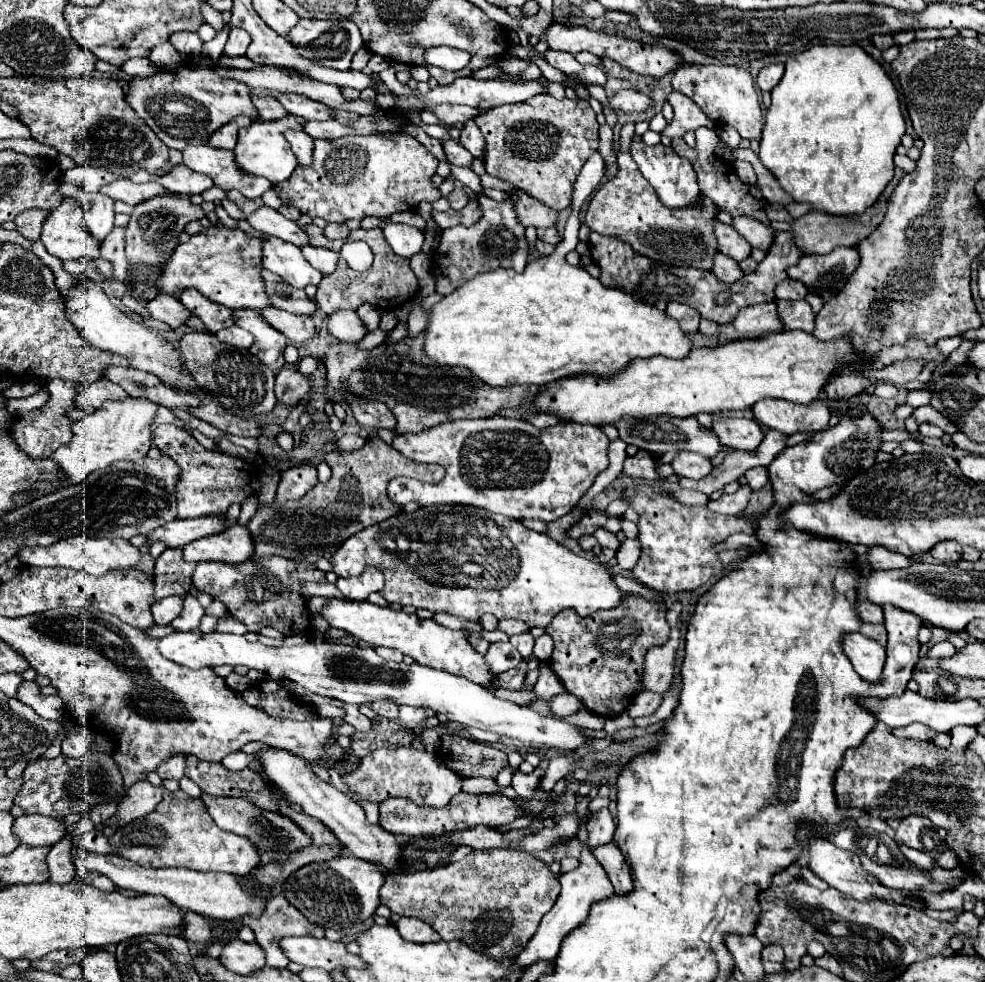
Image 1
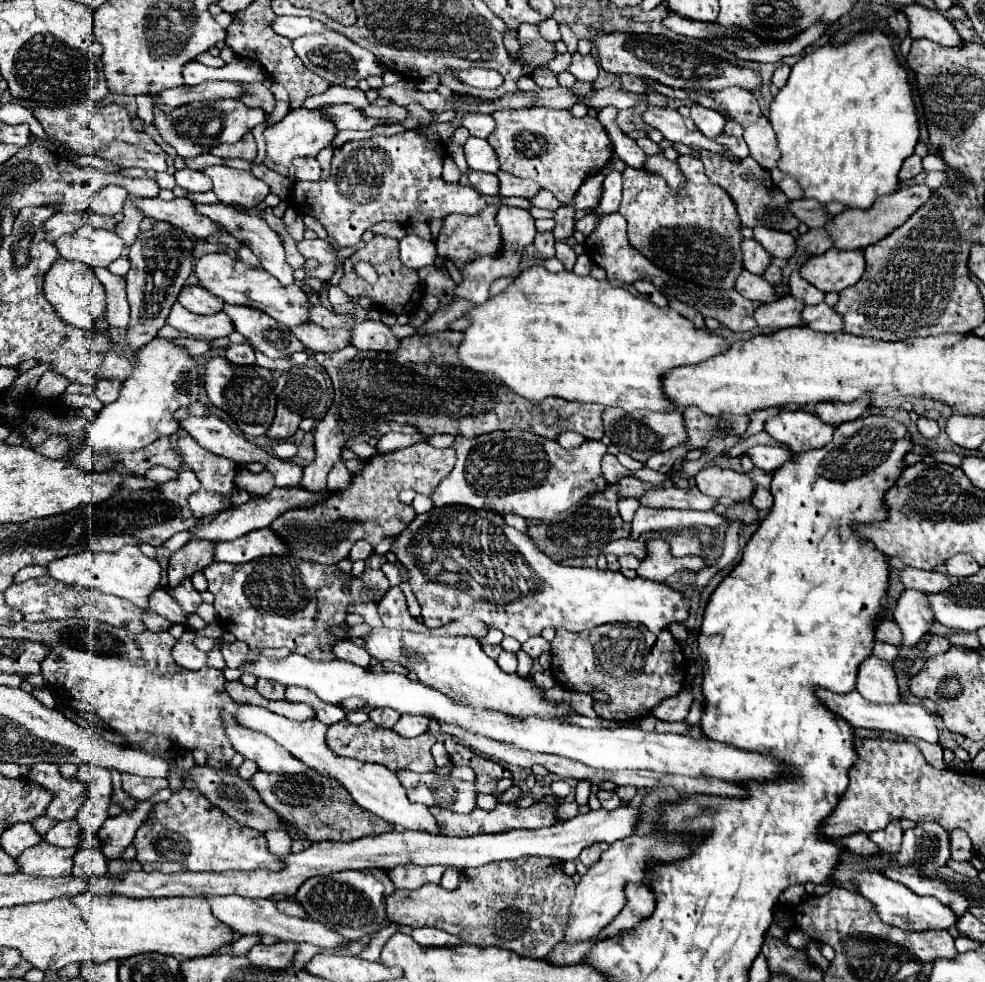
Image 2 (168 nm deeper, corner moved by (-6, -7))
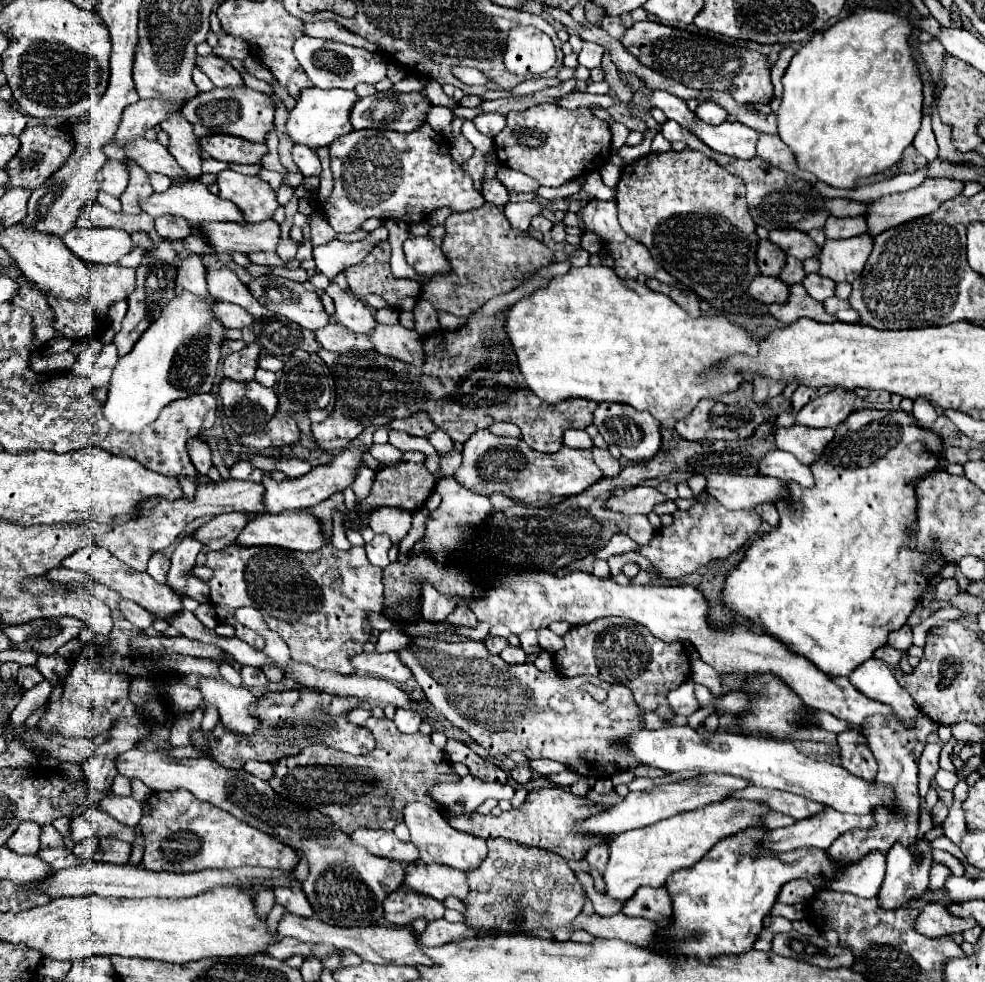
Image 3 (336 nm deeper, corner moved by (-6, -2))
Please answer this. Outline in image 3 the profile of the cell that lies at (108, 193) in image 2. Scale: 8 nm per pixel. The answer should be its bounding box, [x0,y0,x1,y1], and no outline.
[97,160,129,198]

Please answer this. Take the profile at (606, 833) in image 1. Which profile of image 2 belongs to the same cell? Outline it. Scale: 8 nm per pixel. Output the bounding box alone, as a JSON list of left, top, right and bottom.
[579,843,609,867]

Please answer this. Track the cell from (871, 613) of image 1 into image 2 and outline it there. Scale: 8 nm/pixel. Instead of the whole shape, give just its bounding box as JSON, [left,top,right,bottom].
[877,619,903,647]

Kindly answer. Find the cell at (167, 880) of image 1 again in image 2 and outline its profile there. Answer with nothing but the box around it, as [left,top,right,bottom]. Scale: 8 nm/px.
[207,895,347,949]

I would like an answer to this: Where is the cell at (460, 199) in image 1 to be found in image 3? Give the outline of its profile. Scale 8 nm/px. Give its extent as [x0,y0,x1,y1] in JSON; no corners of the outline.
[325,122,485,234]

